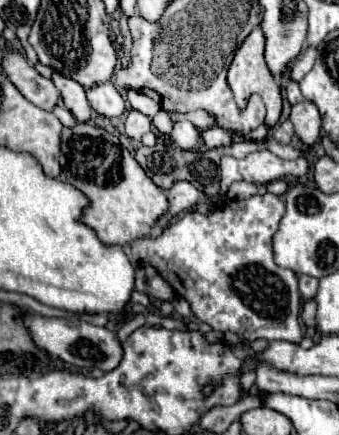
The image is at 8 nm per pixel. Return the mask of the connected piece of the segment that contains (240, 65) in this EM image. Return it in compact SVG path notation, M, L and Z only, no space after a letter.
M256 26L248 36L246 36L246 42L242 42L242 46L236 50L234 54L234 60L228 68L228 86L234 94L234 100L238 104L238 108L244 108L246 102L248 102L248 96L252 92L258 92L266 104L266 124L272 128L278 118L280 118L280 112L282 112L282 92L280 92L280 86L276 84L274 76L270 74L268 66L266 66L266 60L264 60L264 34L260 30L260 26Z

